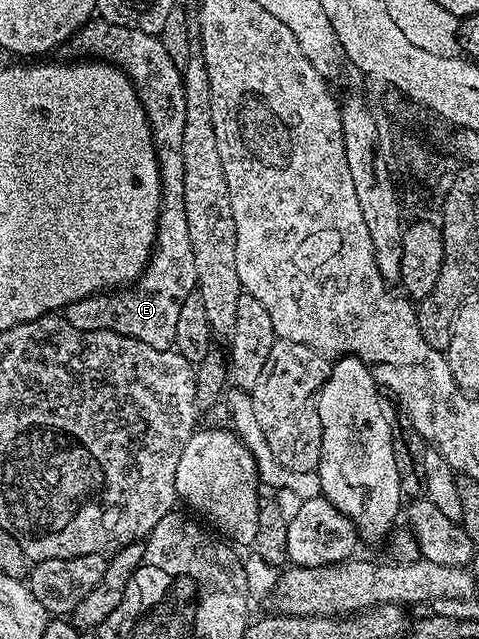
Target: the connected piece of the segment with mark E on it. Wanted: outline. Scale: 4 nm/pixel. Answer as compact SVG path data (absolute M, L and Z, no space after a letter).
M96 17L79 29L74 38L70 39L69 46L79 53L76 55L84 59L111 63L118 70L122 70L133 84L151 129L151 139L155 142L161 197L157 245L151 251L151 258L142 274L126 288L94 294L69 304L65 307L65 316L69 324L73 324L73 328L112 330L141 340L141 344L149 344L149 348L170 350L175 345L177 316L181 313L181 304L185 304L190 294L196 293L197 276L183 199L185 176L181 152L185 125L183 76L177 64L173 64L169 52L165 52L165 44L161 44L158 36L141 32L135 26L113 24Z

